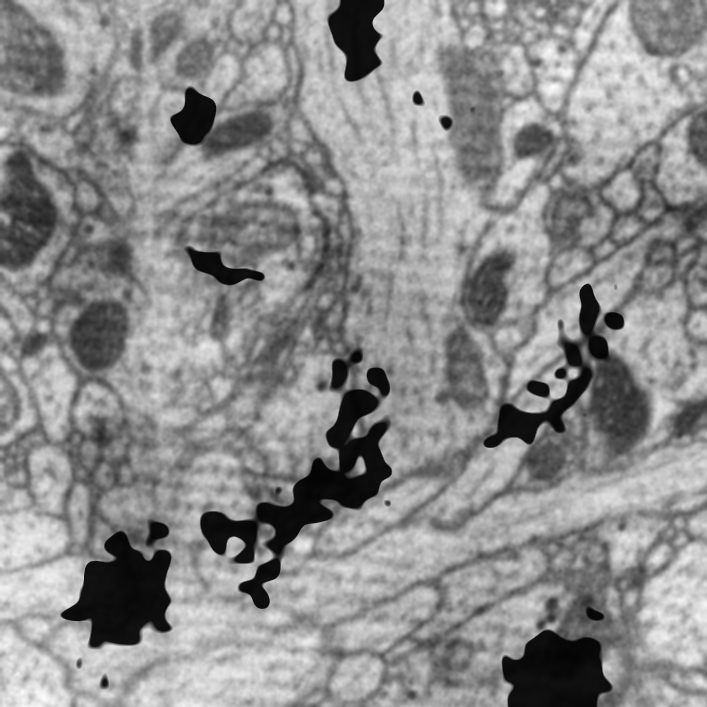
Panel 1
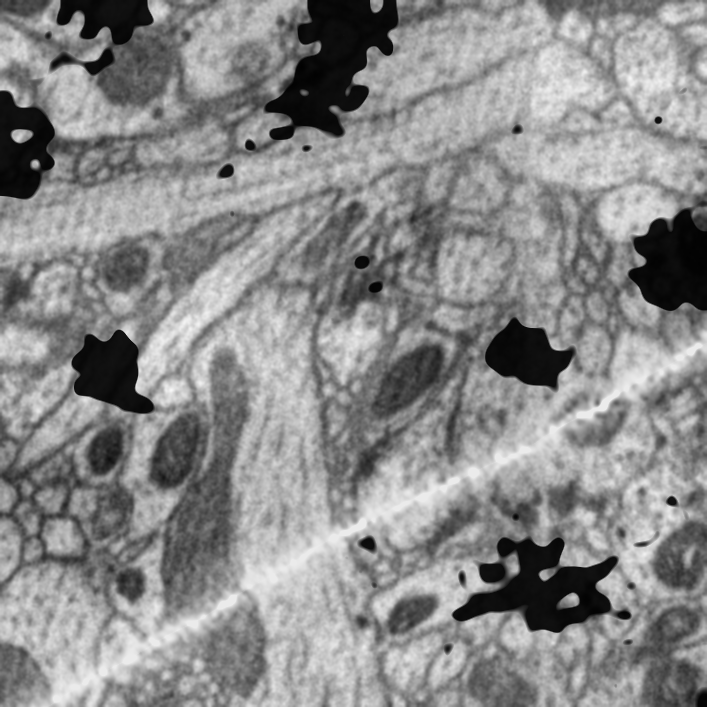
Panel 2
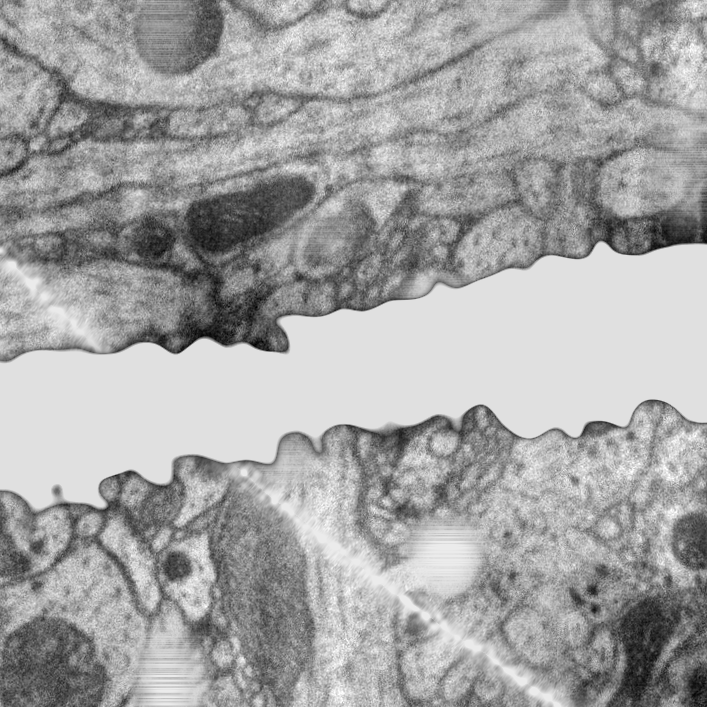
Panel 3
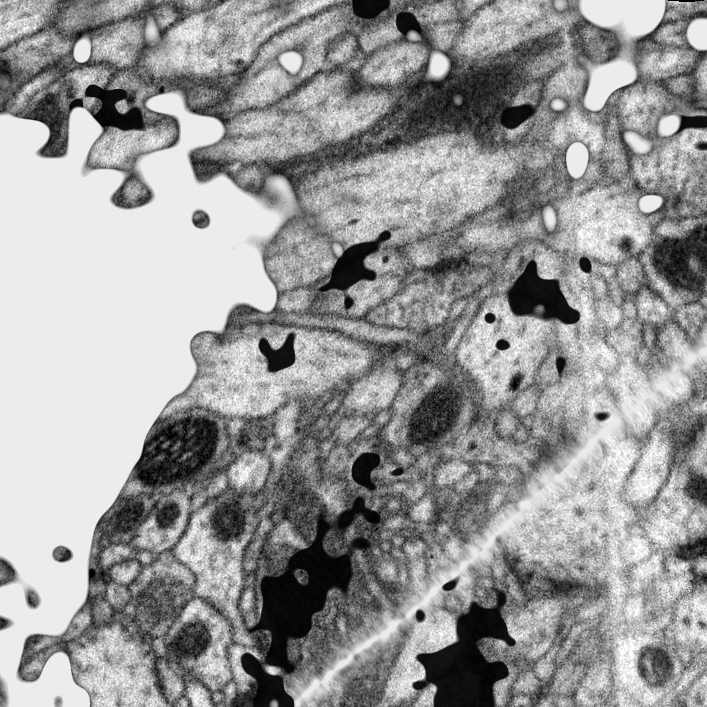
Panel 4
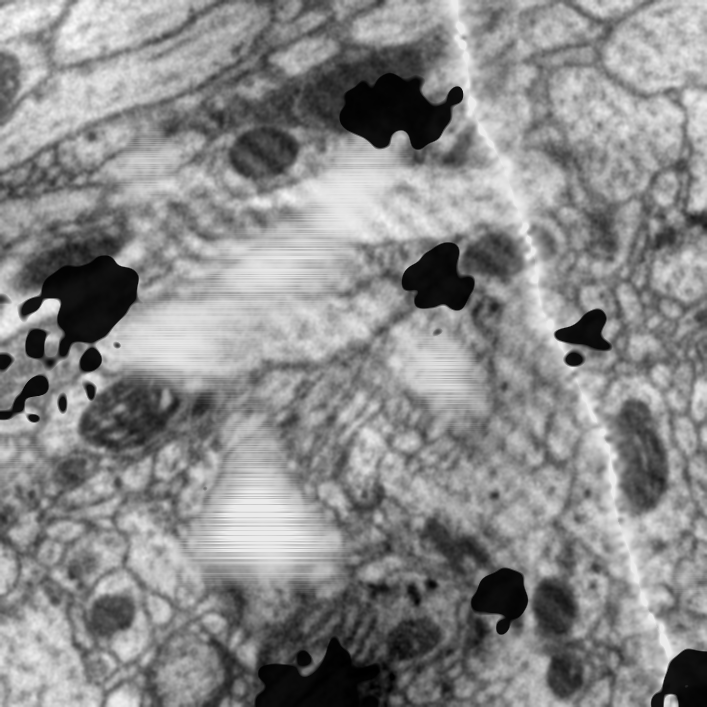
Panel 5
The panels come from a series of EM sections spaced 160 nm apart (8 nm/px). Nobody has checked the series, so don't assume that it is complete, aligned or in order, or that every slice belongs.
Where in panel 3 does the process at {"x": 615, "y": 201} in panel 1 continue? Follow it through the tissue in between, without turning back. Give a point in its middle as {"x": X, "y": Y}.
{"x": 118, "y": 537}

